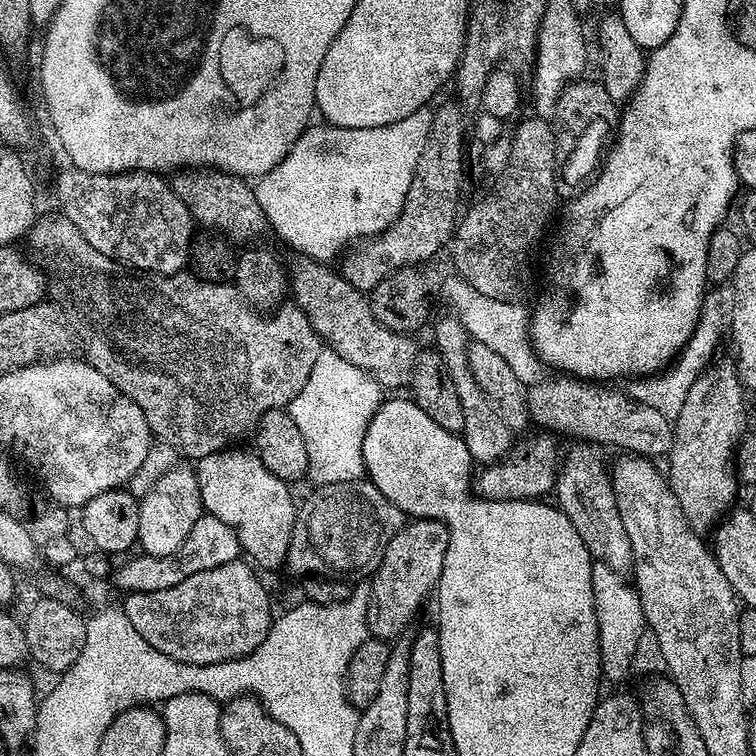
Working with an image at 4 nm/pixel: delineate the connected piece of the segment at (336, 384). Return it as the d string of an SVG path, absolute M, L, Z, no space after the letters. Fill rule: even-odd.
M322 350L318 354L318 362L314 362L314 370L310 370L310 378L306 378L306 386L302 386L300 393L292 399L286 409L294 418L302 438L306 438L308 476L316 479L317 485L350 482L359 480L365 475L363 438L366 437L366 423L362 422L362 416L365 421L374 418L381 403L382 389L373 376L368 376L362 370L358 370L358 366L350 366L350 362L346 362L346 358L342 358L337 352ZM363 404L364 413L360 420L359 412Z

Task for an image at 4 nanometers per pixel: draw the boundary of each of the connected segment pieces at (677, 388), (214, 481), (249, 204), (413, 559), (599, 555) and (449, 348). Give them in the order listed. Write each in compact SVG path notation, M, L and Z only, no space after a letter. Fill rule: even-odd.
M716 286L705 291L704 305L700 307L700 317L696 323L696 329L686 342L684 349L680 351L680 355L671 361L667 370L633 379L629 383L632 385L626 388L627 395L646 406L654 406L654 410L658 410L658 414L675 418L682 410L682 402L686 402L686 394L690 394L690 386L694 386L694 382L700 377L701 372L713 363L714 357L717 355L715 352L716 347L720 344L720 335L723 332L725 335L726 332L726 309L733 303L733 300L733 293L724 286Z
M227 448L221 452L206 455L196 462L195 473L199 480L199 492L202 494L205 511L219 521L236 530L241 549L259 569L274 570L282 568L288 559L290 538L293 537L297 505L294 502L289 483L278 478L266 469L259 455L253 451L244 452Z
M184 170L171 177L170 185L174 194L189 208L189 212L197 225L205 224L208 227L205 229L227 236L229 241L252 240L255 236L260 236L263 232L266 232L266 221L262 206L258 206L258 198L253 185L243 176L232 176L229 172L219 170Z
M419 518L413 519L411 522L405 523L398 534L394 534L394 538L390 538L390 542L386 546L386 554L382 554L382 562L378 566L378 570L372 573L370 577L370 591L368 594L368 630L375 639L385 642L392 642L401 635L400 632L412 619L416 616L416 611L424 604L424 599L429 599L430 593L435 589L436 585L440 583L440 575L442 574L442 566L444 559L448 553L448 526L442 520L421 520Z
M572 442L568 449L563 449L562 459L558 464L556 474L556 487L554 500L560 509L574 522L574 530L578 530L582 542L586 542L586 550L592 555L593 561L598 564L610 566L610 570L624 574L632 567L632 551L630 550L630 538L626 529L622 526L622 518L618 518L618 506L614 502L612 493L612 478L606 471L606 464L600 461L601 449L595 444L587 442Z
M447 314L436 324L432 336L436 339L435 351L440 353L444 363L444 371L447 379L454 386L454 394L458 394L458 403L462 405L462 418L464 419L464 431L462 433L466 442L466 450L470 450L473 461L477 465L487 466L494 464L498 460L503 460L506 455L504 440L513 439L513 432L494 414L494 406L482 394L482 386L474 380L468 350L470 347L470 337L462 322L455 314Z

